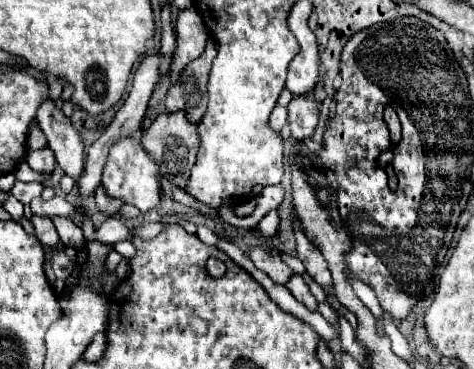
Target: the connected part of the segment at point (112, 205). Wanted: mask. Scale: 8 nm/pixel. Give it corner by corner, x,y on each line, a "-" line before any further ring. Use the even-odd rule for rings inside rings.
100,187
98,191
96,191
96,205
98,205
98,209
104,213
104,215
114,215
114,213
118,213
118,209
120,209
120,201
116,201
116,199
112,199
112,197
108,197
106,195
106,191

